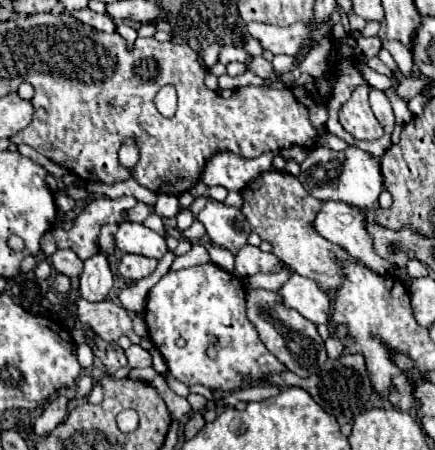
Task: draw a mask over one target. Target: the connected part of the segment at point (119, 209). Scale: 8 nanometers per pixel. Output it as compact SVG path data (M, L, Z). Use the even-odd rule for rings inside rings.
M122 196L116 200L100 198L92 204L88 204L86 210L76 218L74 226L68 232L64 232L64 229L59 227L52 230L57 248L64 249L64 245L67 245L82 260L90 258L92 254L98 252L100 228L108 223L123 223L122 212L132 210L134 206L136 206L136 199L132 196Z

